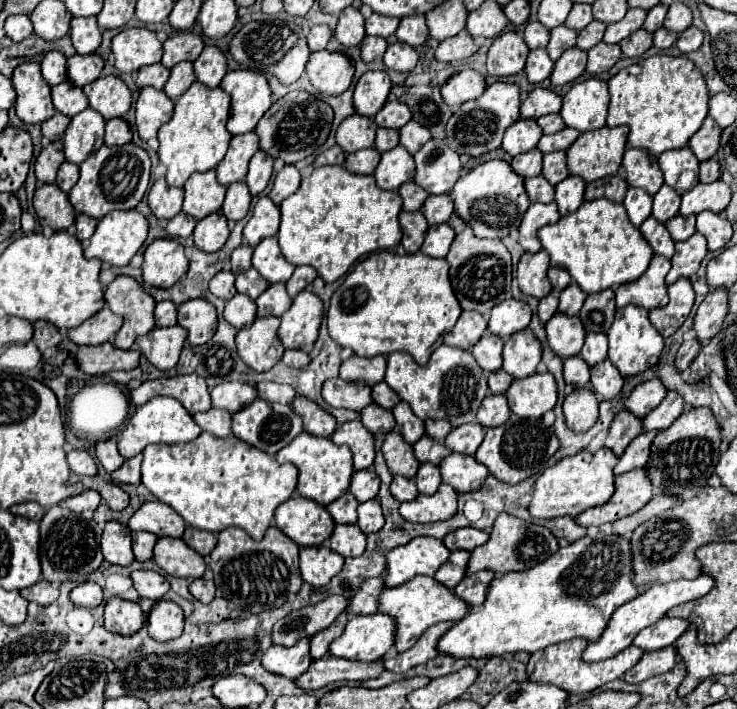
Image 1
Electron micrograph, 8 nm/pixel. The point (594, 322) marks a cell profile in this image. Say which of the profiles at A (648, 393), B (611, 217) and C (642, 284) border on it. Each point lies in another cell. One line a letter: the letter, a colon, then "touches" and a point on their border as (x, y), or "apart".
A: apart
B: touches (601, 291)
C: touches (614, 299)

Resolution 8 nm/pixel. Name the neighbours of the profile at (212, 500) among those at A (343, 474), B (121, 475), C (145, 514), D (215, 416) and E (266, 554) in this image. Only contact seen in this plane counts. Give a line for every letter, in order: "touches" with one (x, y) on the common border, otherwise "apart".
A: touches (297, 470)
B: touches (140, 467)
C: touches (173, 509)
D: touches (216, 435)
E: touches (247, 531)

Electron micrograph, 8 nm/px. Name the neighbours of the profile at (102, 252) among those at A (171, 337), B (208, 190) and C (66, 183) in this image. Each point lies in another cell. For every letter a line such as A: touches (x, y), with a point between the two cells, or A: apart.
A: apart
B: apart
C: apart

